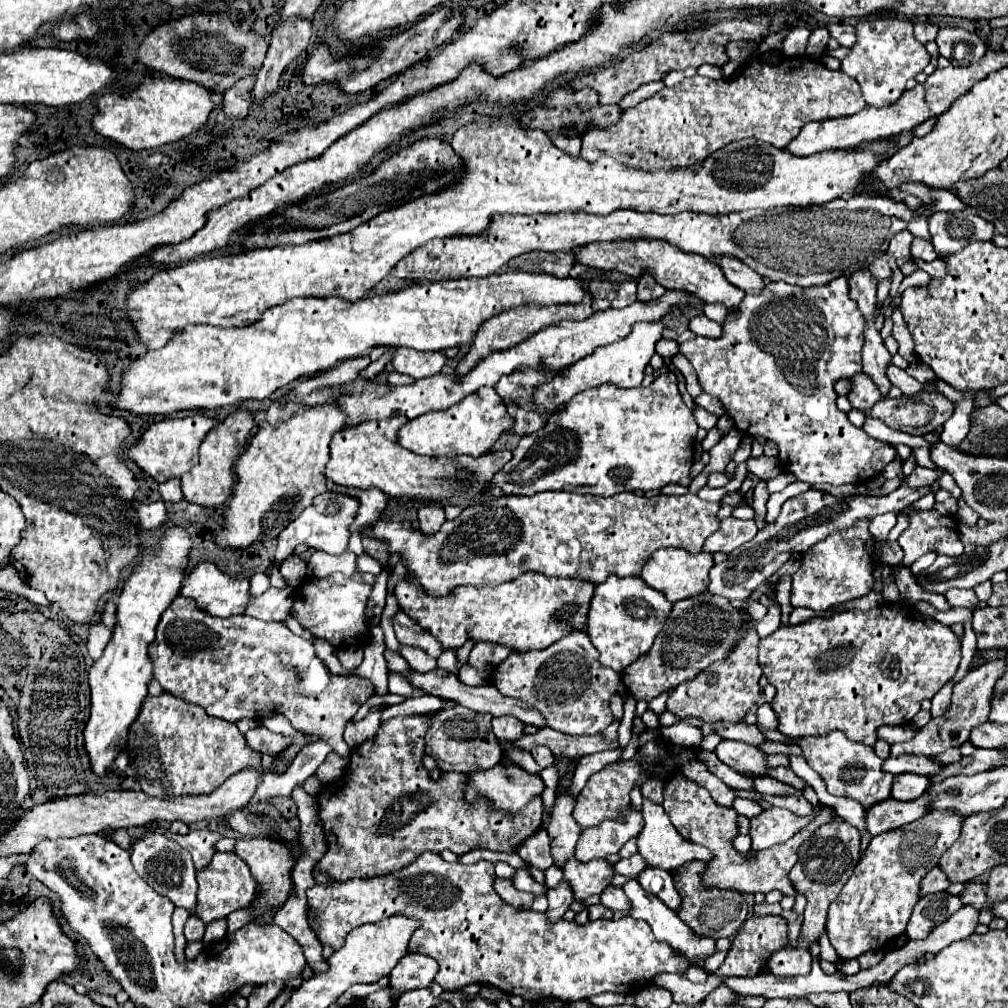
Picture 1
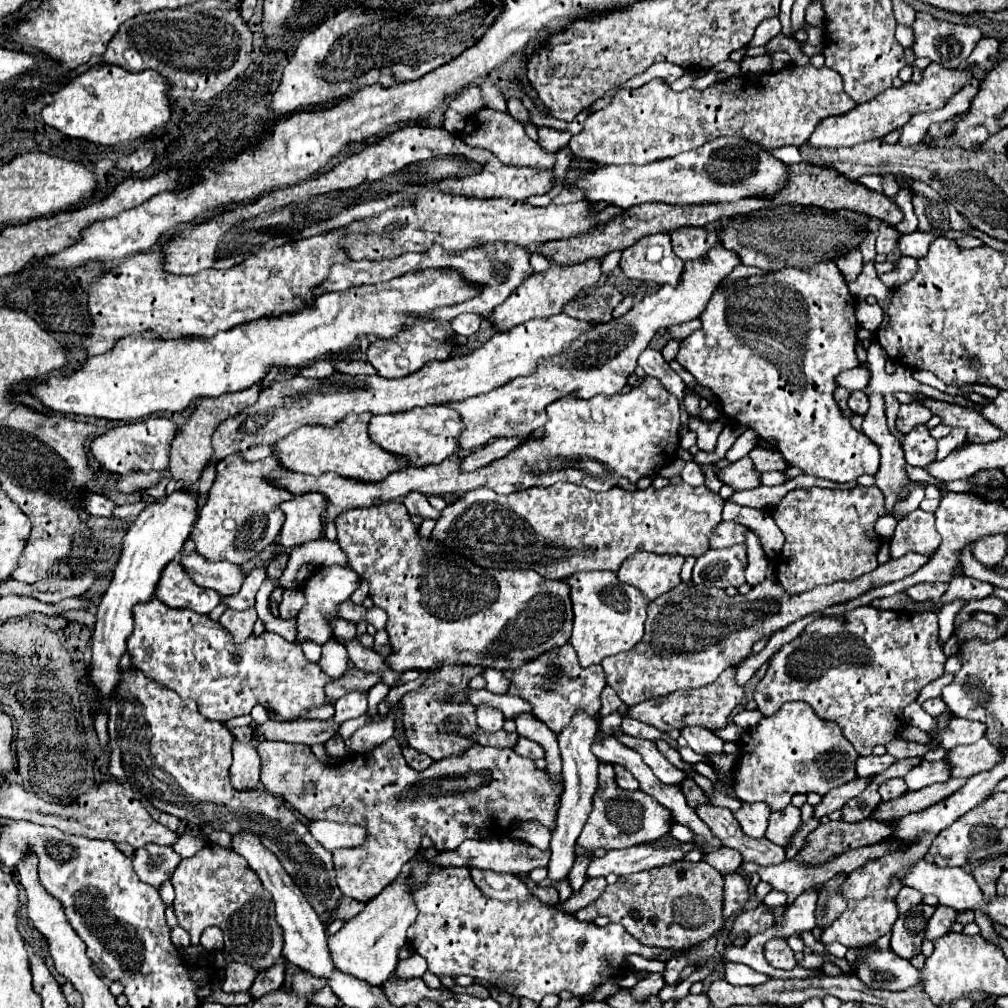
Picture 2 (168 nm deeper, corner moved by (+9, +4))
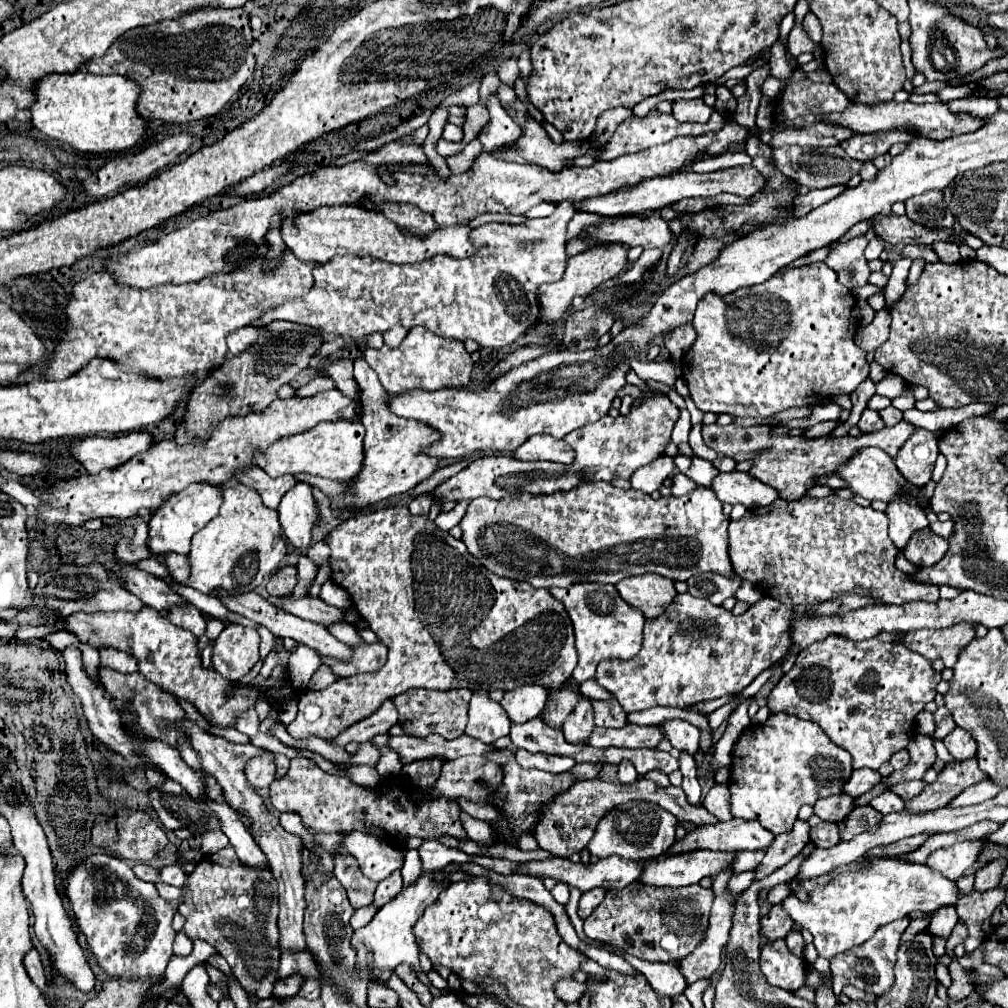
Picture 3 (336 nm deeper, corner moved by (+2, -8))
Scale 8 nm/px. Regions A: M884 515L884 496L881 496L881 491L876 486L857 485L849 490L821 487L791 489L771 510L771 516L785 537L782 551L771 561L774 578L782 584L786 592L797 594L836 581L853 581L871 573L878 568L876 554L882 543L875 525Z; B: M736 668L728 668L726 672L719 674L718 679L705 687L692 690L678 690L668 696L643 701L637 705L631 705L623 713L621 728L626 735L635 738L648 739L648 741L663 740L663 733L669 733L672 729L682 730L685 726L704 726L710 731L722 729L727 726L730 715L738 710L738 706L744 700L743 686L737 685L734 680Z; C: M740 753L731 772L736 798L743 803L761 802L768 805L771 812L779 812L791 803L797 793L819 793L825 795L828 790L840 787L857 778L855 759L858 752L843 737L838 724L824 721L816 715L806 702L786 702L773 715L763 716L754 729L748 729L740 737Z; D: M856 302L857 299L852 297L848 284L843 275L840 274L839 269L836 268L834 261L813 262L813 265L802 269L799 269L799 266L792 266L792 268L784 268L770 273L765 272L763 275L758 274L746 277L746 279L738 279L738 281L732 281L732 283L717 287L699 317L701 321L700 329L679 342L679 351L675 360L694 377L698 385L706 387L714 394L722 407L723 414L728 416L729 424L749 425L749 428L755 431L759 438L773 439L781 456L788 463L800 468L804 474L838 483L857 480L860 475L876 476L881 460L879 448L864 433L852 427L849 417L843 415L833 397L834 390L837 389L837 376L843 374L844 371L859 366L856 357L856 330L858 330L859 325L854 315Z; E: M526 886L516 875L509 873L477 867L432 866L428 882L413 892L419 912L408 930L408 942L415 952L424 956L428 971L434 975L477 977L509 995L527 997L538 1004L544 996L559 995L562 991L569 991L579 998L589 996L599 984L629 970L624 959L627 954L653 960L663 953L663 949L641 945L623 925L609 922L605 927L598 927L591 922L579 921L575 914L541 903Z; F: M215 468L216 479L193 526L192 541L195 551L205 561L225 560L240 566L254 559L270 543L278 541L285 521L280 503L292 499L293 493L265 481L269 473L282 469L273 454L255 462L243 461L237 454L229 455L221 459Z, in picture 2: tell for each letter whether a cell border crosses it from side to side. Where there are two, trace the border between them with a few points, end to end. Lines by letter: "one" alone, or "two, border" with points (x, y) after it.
A: one
B: two, border (623, 715), (625, 714), (636, 720), (651, 724), (663, 732)
C: one
D: one
E: two, border (469, 868), (471, 880), (492, 898), (507, 901), (532, 896)
F: one

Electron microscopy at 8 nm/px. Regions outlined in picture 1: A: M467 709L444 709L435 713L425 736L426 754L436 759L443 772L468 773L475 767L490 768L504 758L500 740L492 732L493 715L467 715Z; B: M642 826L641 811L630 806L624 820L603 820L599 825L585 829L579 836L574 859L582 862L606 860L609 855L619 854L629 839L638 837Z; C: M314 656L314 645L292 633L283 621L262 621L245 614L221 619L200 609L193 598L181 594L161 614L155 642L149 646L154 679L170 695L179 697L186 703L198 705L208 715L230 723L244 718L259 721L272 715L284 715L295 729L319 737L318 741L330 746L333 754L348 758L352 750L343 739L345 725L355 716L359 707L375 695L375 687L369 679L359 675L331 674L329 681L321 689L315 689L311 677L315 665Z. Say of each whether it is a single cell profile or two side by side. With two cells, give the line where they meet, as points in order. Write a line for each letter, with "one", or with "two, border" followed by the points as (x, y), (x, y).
A: one
B: one
C: one

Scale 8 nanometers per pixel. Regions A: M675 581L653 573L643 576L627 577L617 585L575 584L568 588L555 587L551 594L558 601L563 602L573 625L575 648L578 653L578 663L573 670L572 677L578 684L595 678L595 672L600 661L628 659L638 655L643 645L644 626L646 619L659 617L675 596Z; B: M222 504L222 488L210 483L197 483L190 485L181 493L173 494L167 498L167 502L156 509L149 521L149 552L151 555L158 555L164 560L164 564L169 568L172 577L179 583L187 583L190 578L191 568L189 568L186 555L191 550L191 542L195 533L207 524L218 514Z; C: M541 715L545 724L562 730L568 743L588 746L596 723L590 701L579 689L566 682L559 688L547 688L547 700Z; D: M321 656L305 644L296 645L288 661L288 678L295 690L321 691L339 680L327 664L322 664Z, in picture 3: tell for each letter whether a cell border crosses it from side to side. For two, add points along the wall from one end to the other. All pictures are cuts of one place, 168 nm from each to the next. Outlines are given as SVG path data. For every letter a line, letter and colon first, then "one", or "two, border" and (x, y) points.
A: two, border (615, 585), (617, 592), (646, 618)
B: two, border (185, 556), (177, 552), (169, 552), (160, 558)
C: two, border (584, 698), (574, 707), (562, 723), (562, 729)
D: two, border (321, 663), (310, 677), (307, 683), (308, 689)

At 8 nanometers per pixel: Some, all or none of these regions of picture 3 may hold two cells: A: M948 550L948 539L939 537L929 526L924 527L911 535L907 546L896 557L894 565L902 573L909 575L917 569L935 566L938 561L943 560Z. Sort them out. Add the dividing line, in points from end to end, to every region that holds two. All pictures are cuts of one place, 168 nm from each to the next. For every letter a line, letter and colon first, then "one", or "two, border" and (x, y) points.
A: two, border (902, 550), (902, 554), (908, 560), (920, 567)

